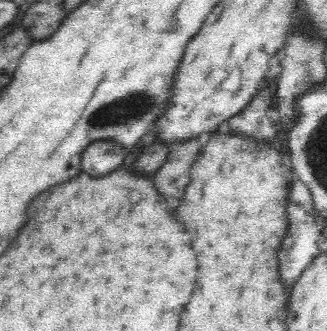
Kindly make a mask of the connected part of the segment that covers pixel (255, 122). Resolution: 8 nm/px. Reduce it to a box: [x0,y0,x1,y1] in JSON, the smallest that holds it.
[217,82,276,141]

